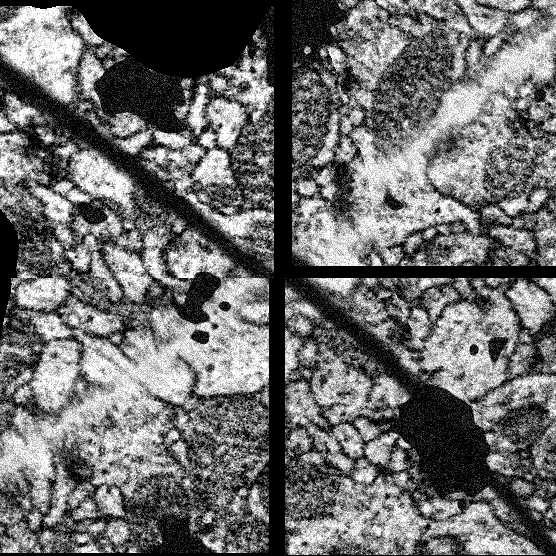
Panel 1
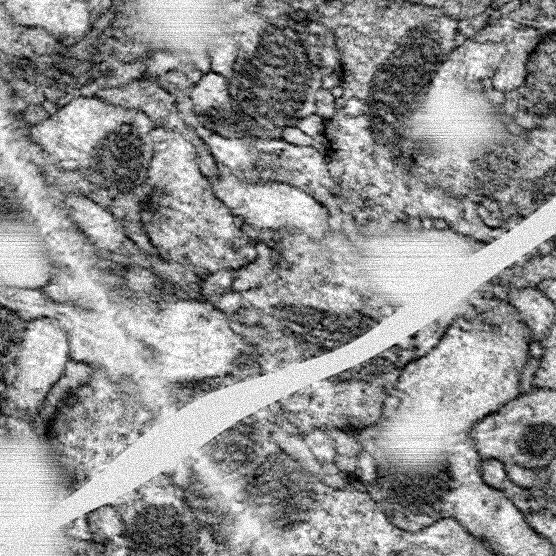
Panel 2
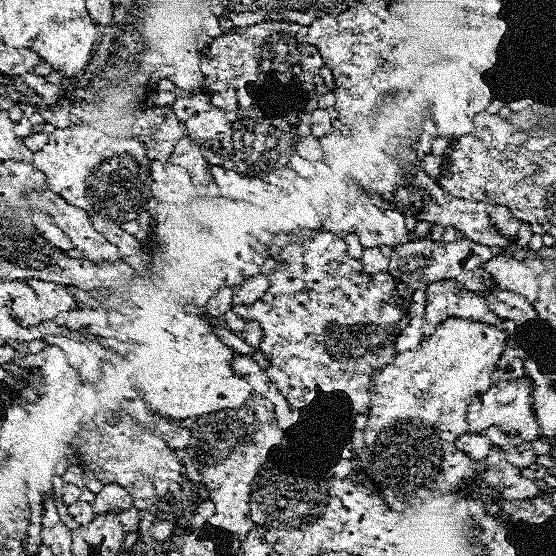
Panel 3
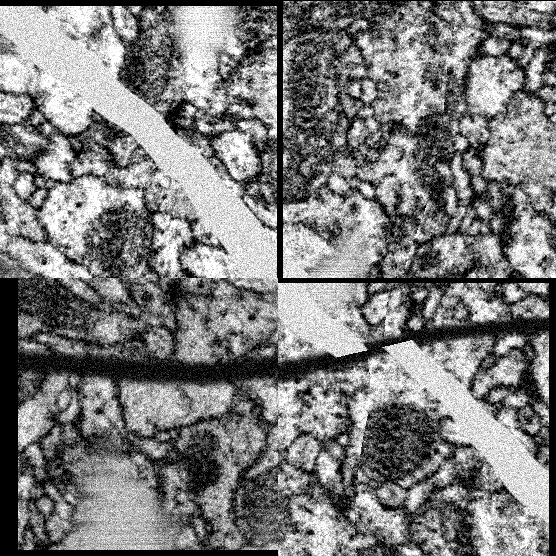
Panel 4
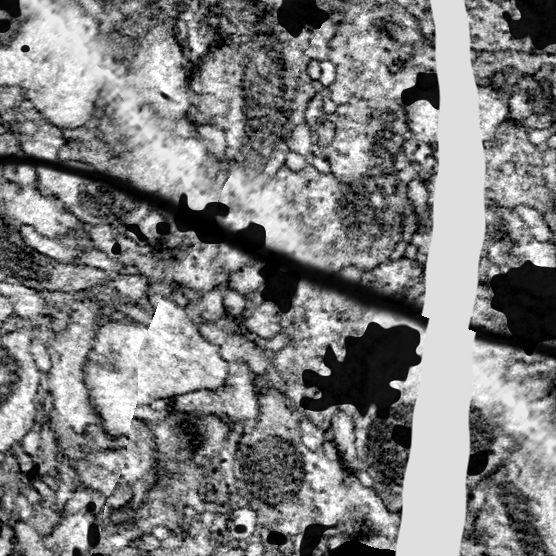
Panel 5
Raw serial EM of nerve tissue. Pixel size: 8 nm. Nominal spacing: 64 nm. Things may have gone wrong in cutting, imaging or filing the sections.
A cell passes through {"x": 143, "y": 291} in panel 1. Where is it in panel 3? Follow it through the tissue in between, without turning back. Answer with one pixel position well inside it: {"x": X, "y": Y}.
{"x": 75, "y": 221}

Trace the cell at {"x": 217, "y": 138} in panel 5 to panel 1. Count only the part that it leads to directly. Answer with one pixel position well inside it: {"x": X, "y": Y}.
{"x": 227, "y": 117}

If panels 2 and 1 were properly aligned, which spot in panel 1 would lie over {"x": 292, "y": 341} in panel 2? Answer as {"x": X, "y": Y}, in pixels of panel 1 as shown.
{"x": 341, "y": 351}

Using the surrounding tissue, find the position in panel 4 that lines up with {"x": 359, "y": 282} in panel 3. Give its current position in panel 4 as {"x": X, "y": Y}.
{"x": 364, "y": 330}

